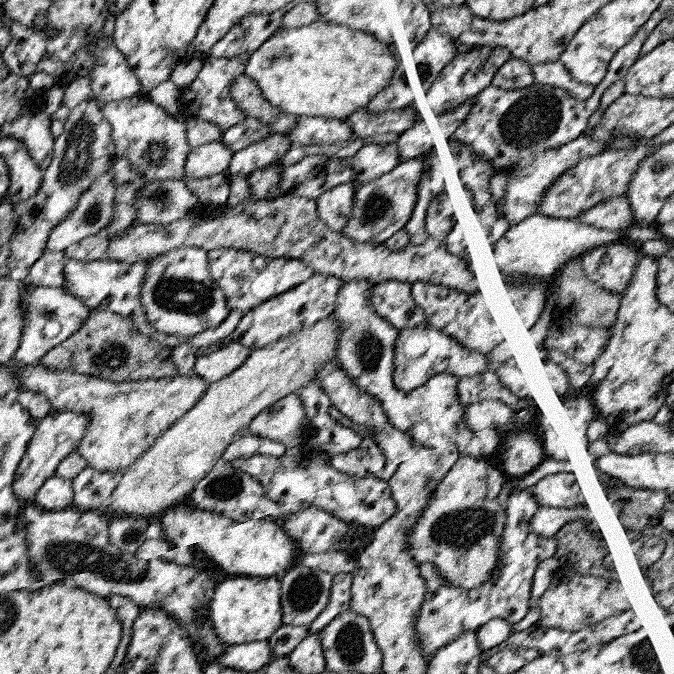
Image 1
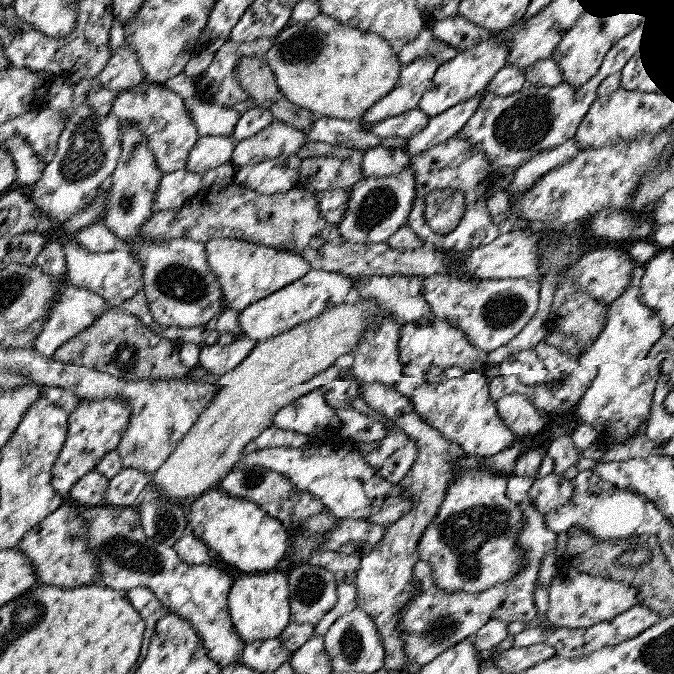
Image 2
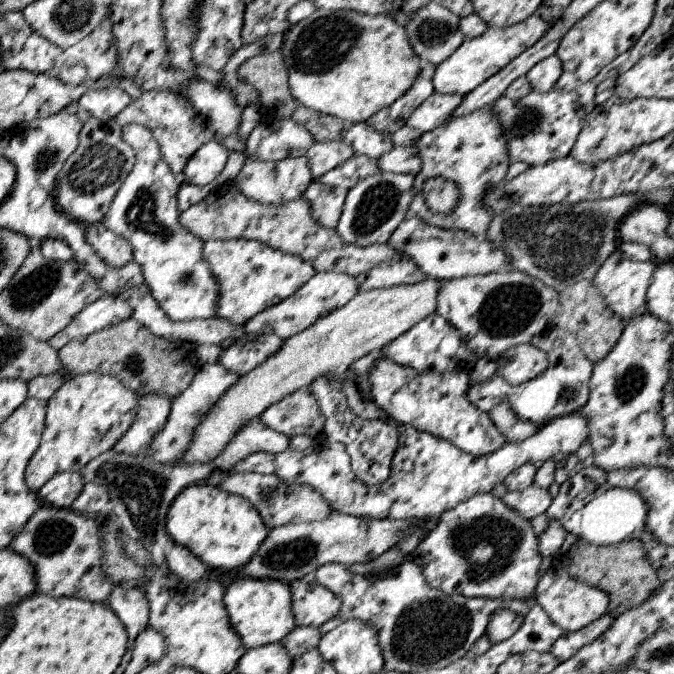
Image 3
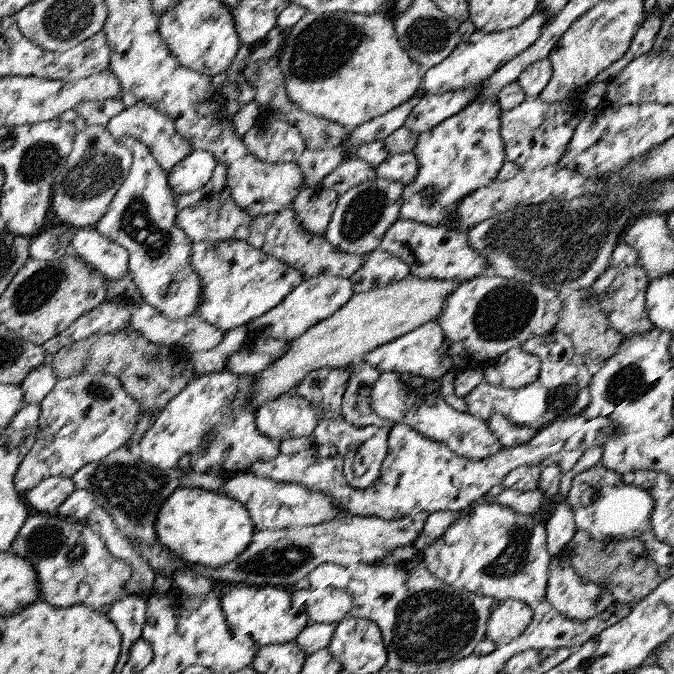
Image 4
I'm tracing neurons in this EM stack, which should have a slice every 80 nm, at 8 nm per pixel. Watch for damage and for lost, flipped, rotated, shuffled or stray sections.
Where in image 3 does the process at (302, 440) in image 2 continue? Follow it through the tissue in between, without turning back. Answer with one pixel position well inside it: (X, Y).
(255, 437)

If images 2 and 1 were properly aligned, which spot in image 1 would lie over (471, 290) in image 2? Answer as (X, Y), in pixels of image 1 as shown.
(461, 294)

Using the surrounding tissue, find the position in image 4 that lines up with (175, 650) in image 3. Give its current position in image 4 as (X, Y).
(169, 654)

